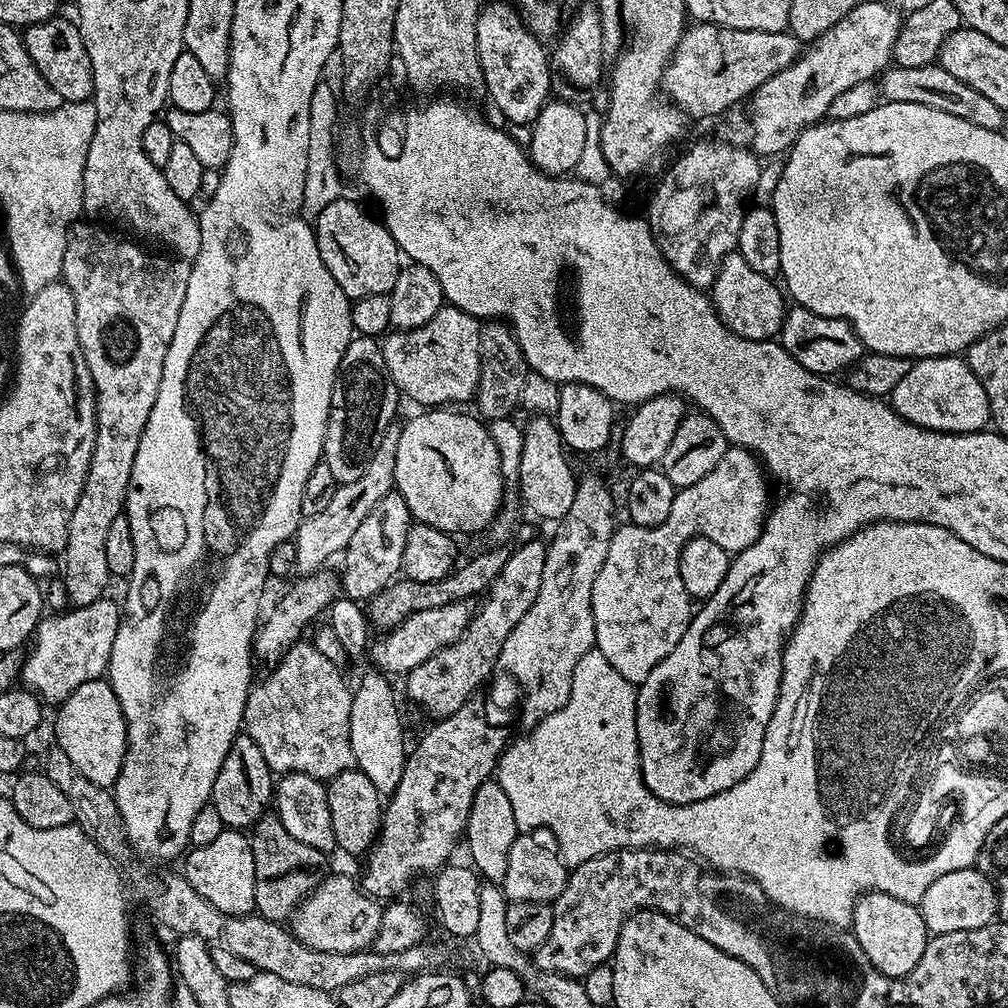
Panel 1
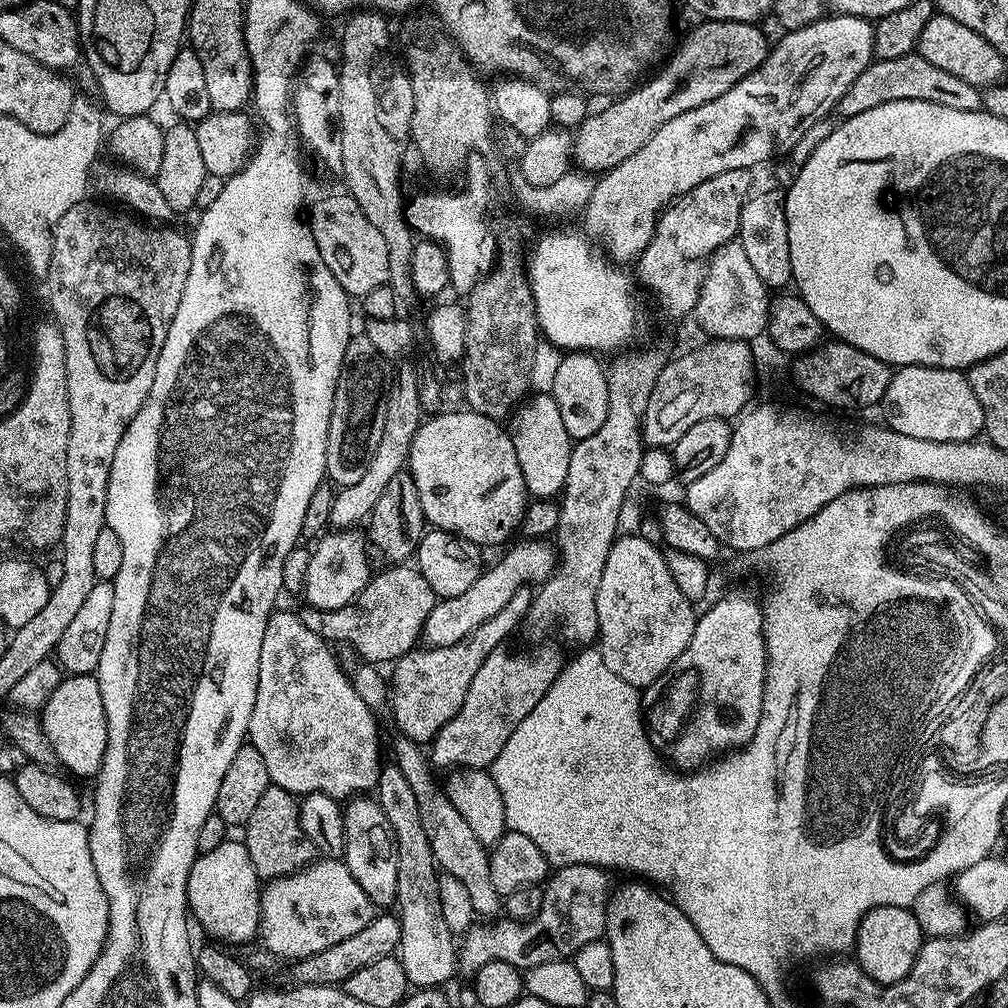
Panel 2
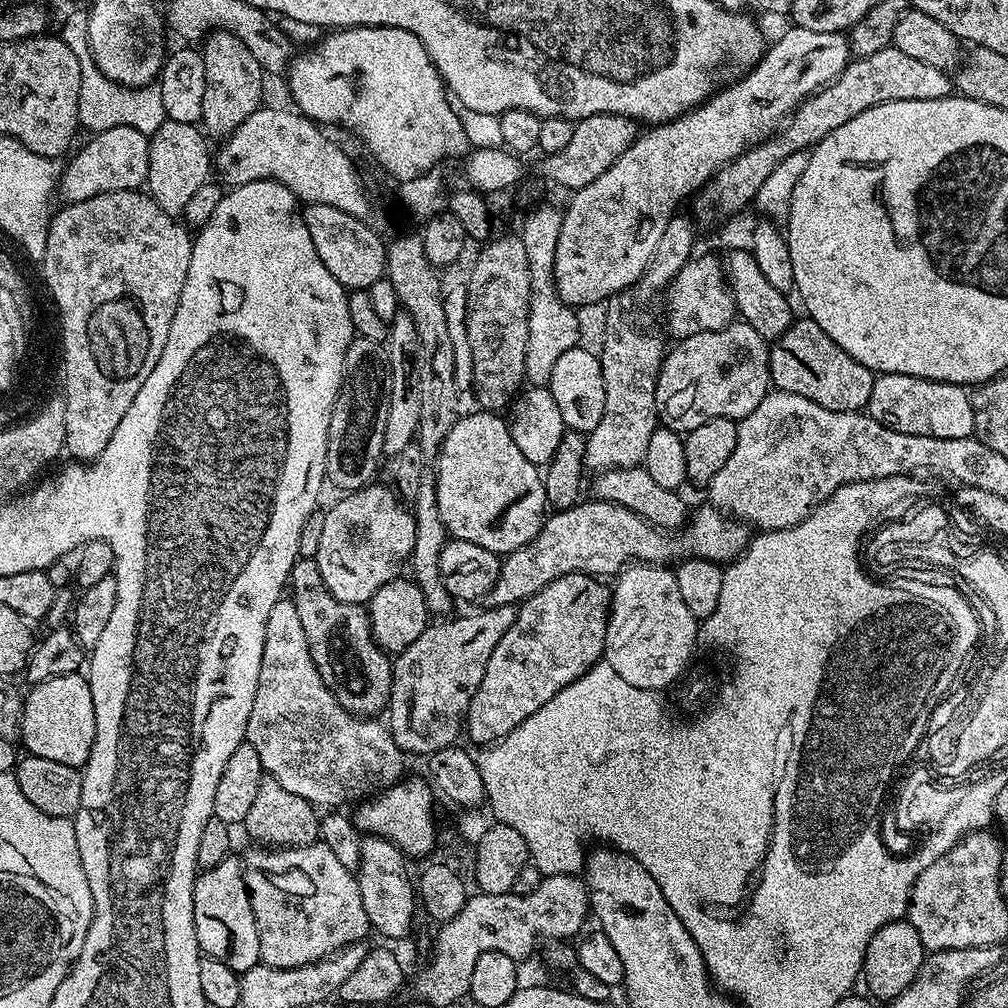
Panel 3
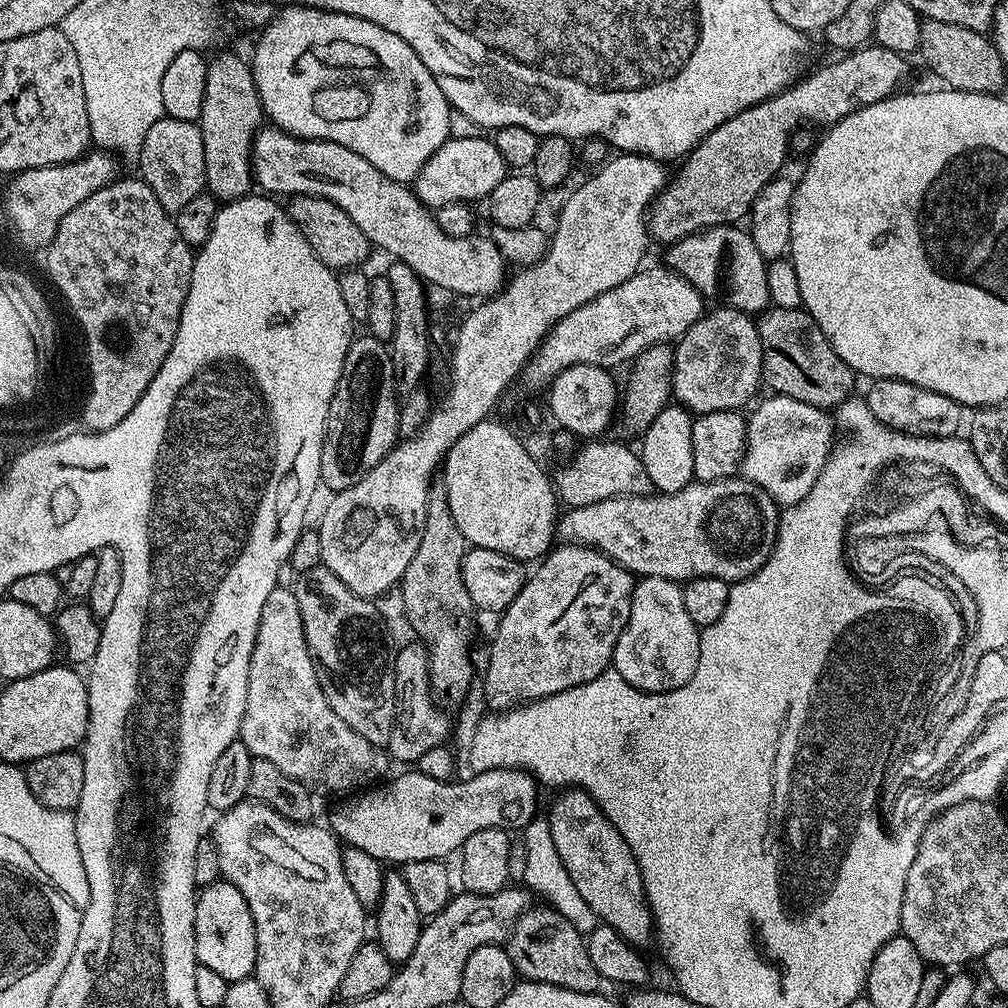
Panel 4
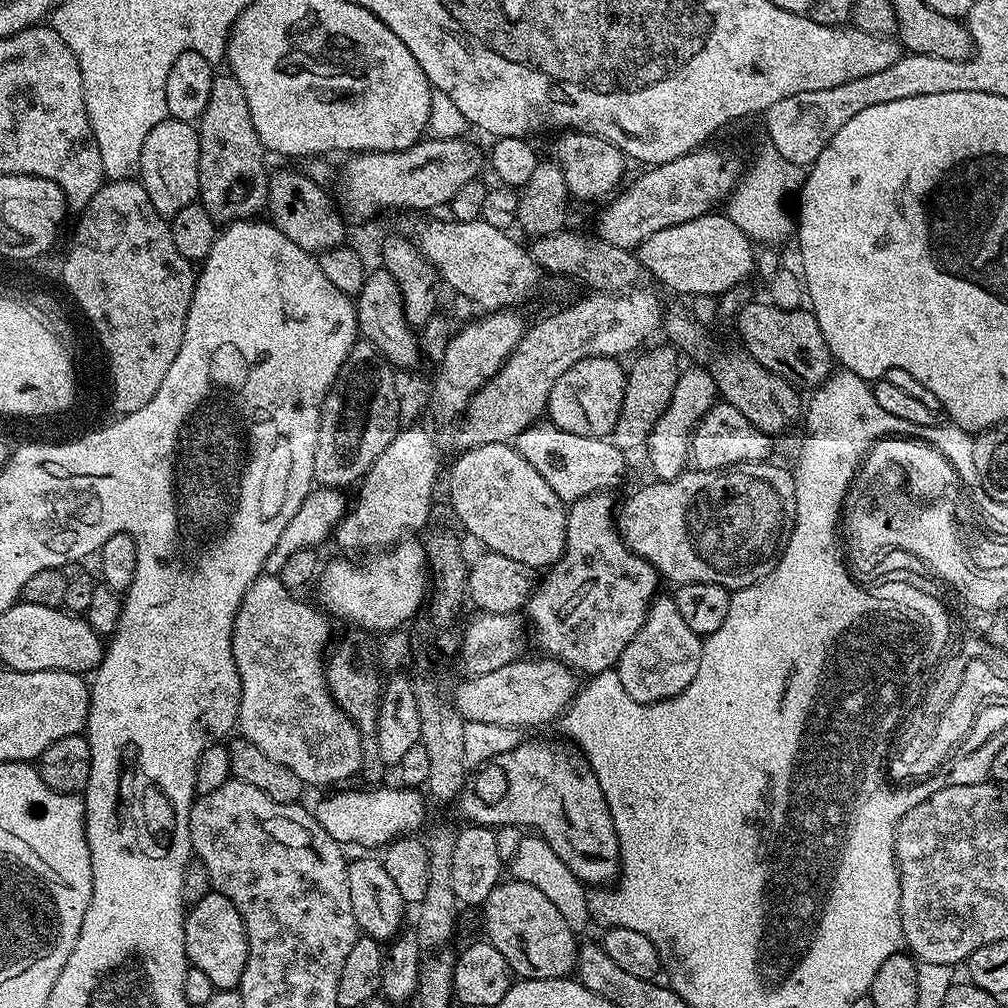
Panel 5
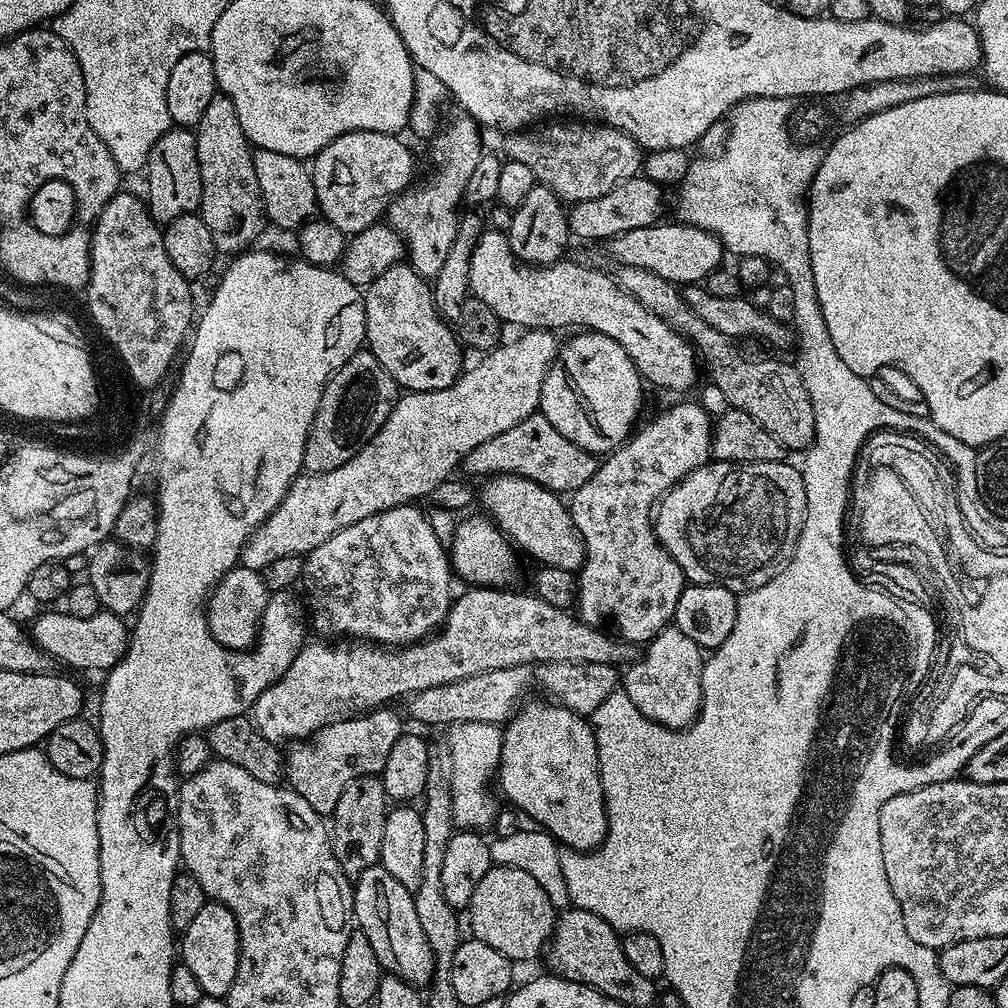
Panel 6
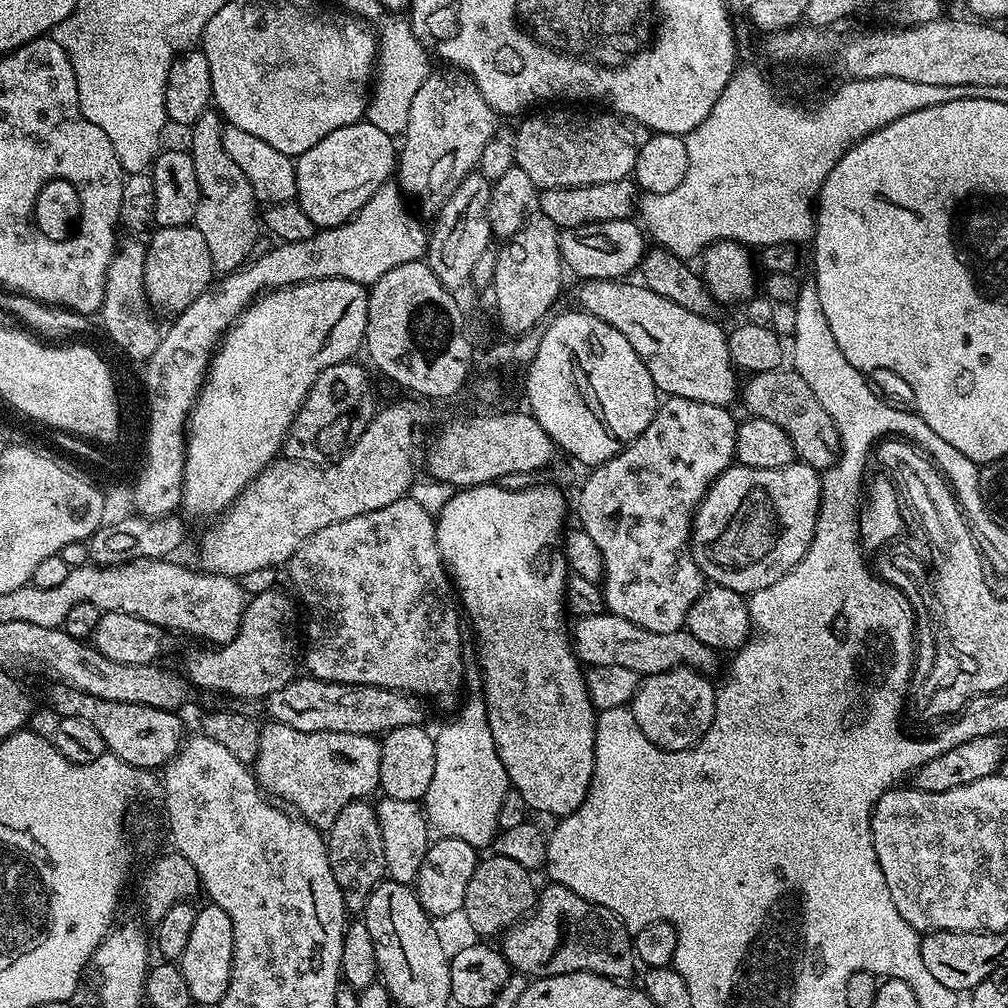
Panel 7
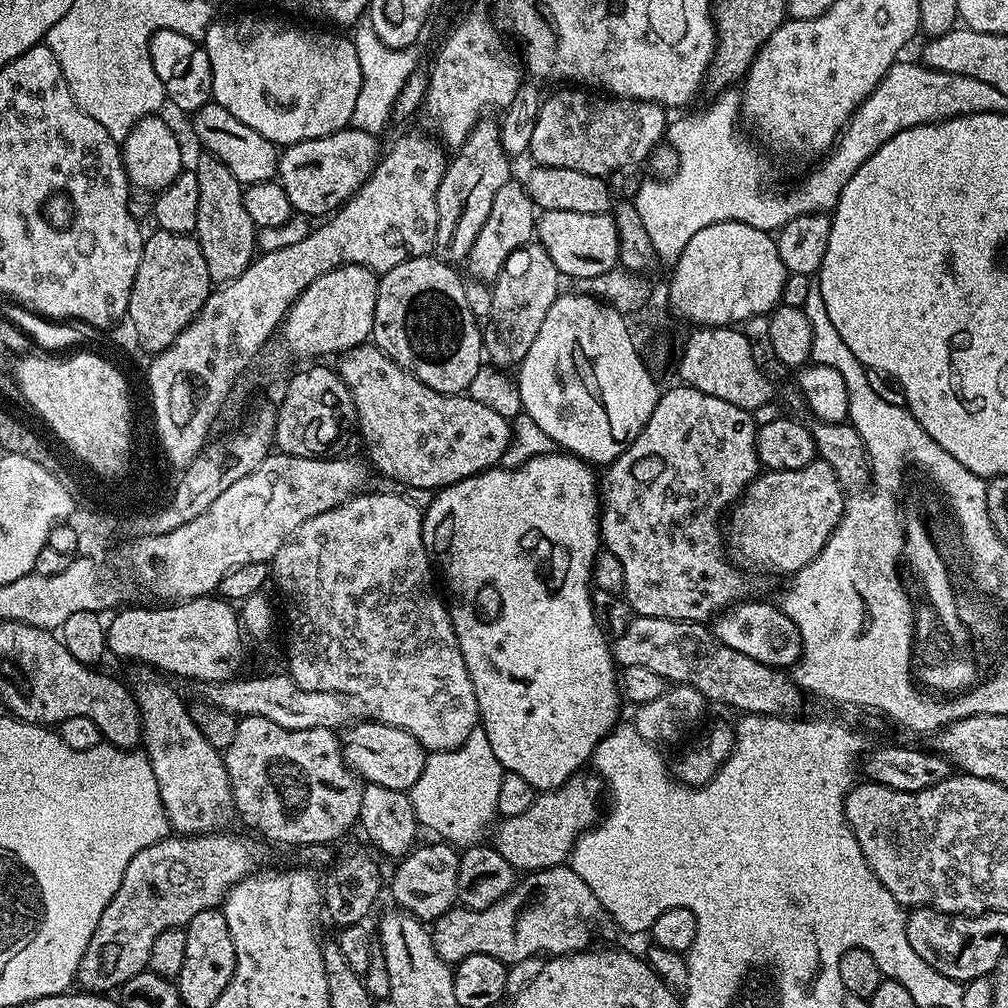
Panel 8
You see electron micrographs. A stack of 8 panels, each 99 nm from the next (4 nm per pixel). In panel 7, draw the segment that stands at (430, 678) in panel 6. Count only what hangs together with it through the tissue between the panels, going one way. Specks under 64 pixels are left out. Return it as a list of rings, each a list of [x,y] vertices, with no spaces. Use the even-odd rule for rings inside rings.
[[[601,614],[598,616],[582,616],[575,621],[577,624],[570,628],[572,649],[576,651],[576,657],[586,666],[626,666],[634,670],[641,677],[653,676],[659,672],[665,672],[671,668],[693,668],[696,672],[712,674],[716,668],[718,652],[702,642],[687,630],[671,632],[670,634],[658,634],[654,630],[646,630],[634,622],[630,622],[621,616]]]

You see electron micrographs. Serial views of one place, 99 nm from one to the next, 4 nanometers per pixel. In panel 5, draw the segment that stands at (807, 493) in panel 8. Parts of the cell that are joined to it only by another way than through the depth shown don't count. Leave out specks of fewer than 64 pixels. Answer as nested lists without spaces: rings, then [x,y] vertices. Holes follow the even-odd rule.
[[[773,462],[746,464],[717,473],[685,470],[673,480],[659,480],[640,488],[624,505],[619,505],[614,523],[624,544],[650,562],[672,586],[716,583],[729,590],[745,588],[770,574],[780,561],[798,511],[793,473]]]

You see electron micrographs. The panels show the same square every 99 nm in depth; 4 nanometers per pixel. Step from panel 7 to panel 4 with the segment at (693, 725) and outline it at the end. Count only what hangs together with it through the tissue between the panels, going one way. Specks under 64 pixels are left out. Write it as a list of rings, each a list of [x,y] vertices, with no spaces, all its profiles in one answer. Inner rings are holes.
[[[657,576],[635,581],[630,602],[630,618],[614,646],[611,667],[630,686],[643,692],[669,692],[686,686],[698,666],[701,629],[686,610],[678,606],[678,584]]]

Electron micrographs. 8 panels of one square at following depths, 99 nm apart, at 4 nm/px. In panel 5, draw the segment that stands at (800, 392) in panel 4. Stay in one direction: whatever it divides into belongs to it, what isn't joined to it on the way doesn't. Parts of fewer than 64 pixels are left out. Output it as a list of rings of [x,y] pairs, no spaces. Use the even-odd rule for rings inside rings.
[[[749,302],[736,313],[736,332],[744,339],[743,351],[752,355],[766,370],[778,374],[797,389],[815,390],[833,371],[834,357],[826,338],[810,310],[798,307],[780,310],[769,302]]]

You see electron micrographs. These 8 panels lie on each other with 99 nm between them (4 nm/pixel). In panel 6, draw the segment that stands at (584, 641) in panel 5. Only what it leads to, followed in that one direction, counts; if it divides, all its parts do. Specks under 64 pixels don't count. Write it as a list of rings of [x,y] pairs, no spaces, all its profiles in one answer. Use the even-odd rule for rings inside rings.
[[[699,402],[672,404],[665,412],[658,413],[641,432],[633,431],[615,452],[607,453],[599,461],[596,473],[571,493],[572,521],[584,540],[584,565],[578,573],[575,607],[585,624],[607,626],[619,639],[627,640],[633,646],[644,646],[673,623],[675,606],[686,581],[678,562],[674,562],[660,545],[654,527],[654,509],[664,493],[685,480],[696,468],[709,463],[713,427],[713,417]]]

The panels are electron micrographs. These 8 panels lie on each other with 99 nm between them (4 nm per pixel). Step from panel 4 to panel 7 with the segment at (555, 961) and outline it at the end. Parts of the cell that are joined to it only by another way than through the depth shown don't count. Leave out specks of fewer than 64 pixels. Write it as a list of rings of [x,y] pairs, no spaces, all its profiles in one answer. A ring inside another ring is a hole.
[[[488,854],[476,865],[474,874],[470,874],[470,882],[466,885],[466,898],[462,916],[468,919],[468,924],[477,932],[477,937],[499,937],[508,931],[513,924],[524,919],[536,906],[538,895],[537,885],[532,885],[529,869],[514,862],[513,858]]]

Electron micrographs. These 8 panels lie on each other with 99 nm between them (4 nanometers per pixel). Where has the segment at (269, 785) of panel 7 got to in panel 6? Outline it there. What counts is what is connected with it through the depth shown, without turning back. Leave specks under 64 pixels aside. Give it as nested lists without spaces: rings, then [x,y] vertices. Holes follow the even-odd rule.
[[[381,706],[351,718],[335,720],[318,729],[311,738],[289,747],[292,749],[283,757],[287,787],[306,798],[315,812],[332,813],[342,790],[346,790],[351,780],[383,773],[386,758],[390,758],[390,750],[394,750],[394,742],[398,742],[405,728],[392,706]]]

